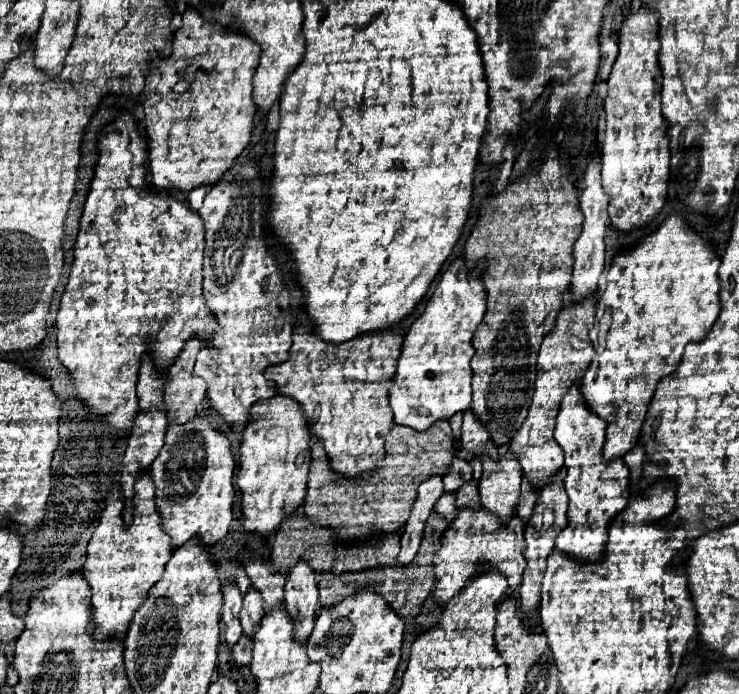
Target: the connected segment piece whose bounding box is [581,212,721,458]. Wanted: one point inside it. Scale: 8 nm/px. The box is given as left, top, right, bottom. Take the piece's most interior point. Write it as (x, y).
(664, 292)

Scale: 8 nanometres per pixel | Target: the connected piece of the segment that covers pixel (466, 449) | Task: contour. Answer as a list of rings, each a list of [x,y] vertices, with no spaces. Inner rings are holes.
[[[465,410],[463,414],[463,434],[461,434],[461,450],[457,452],[461,458],[471,458],[471,456],[485,456],[489,454],[491,458],[499,458],[499,448],[489,436],[489,430],[485,424],[475,416],[473,410]]]

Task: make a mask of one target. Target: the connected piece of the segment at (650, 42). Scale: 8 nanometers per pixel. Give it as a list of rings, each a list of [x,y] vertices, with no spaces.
[[[641,4],[635,12],[631,12],[619,30],[619,56],[609,74],[605,112],[605,140],[603,140],[603,188],[611,196],[609,202],[609,218],[611,224],[619,230],[641,228],[651,222],[655,214],[663,208],[667,196],[667,180],[669,180],[669,124],[661,114],[661,68],[657,60],[659,52],[659,14]]]

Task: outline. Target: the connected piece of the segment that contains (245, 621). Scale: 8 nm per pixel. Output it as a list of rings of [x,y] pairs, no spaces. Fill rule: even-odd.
[[[251,586],[245,596],[243,596],[243,608],[241,608],[241,626],[243,626],[243,632],[253,636],[255,630],[259,628],[259,620],[263,618],[263,596],[261,592]]]

